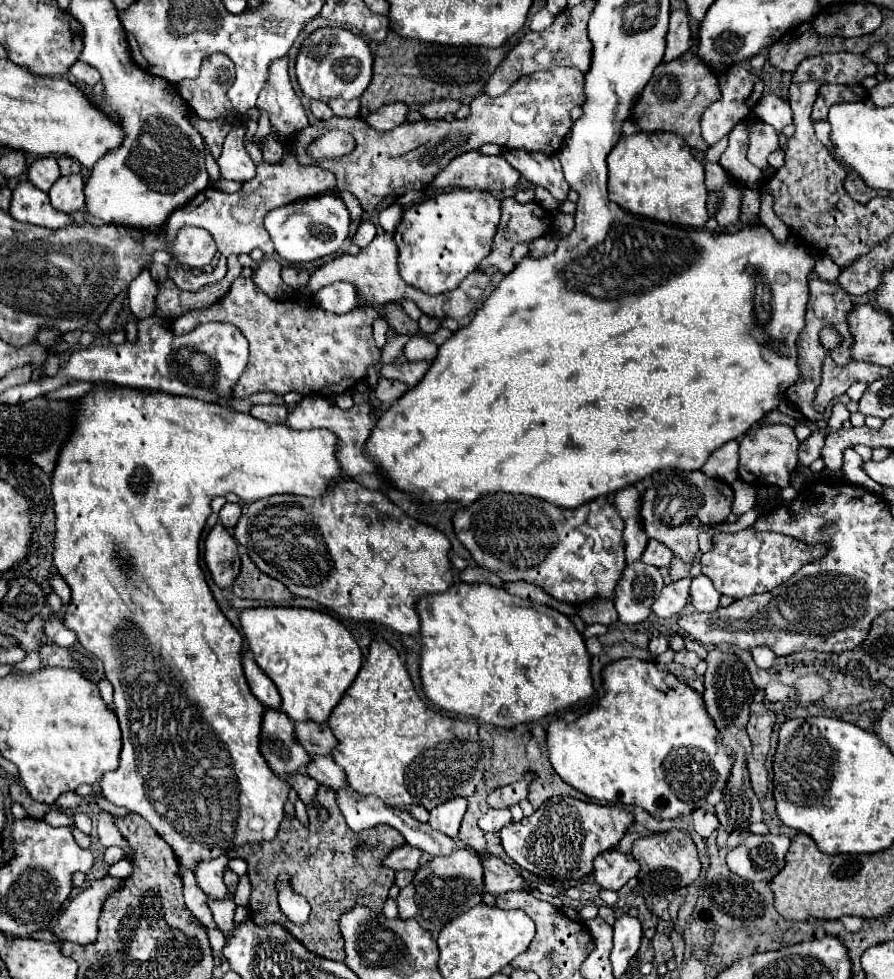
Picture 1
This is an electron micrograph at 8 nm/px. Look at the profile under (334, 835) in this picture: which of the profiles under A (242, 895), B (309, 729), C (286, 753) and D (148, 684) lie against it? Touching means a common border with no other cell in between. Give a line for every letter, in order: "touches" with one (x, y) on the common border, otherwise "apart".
A: touches (250, 890)
B: apart
C: apart
D: touches (258, 841)

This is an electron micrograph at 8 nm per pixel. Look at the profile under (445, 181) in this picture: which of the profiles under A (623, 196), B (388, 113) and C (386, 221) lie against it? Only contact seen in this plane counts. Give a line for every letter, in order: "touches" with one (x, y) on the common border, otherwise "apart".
A: apart
B: apart
C: apart

